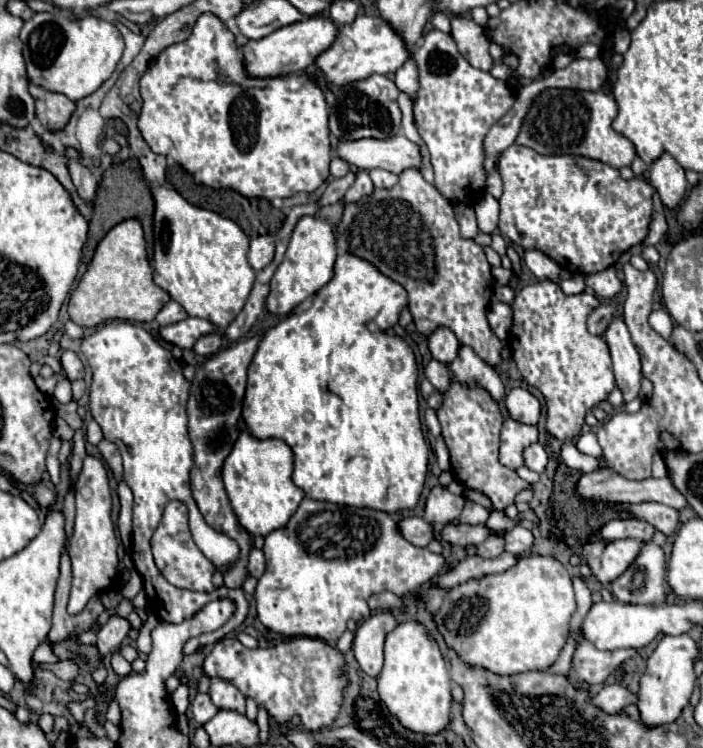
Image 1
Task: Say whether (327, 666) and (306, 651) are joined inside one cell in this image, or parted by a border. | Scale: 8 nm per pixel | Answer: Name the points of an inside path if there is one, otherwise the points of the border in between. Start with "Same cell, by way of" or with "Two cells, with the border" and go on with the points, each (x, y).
Same cell, by way of (312, 665)

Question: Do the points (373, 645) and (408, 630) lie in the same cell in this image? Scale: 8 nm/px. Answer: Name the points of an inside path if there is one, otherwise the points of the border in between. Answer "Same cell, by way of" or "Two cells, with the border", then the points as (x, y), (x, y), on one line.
Two cells, with the border (376, 678), (378, 678), (379, 673), (381, 673), (384, 665), (385, 639), (387, 638), (387, 635), (398, 625)

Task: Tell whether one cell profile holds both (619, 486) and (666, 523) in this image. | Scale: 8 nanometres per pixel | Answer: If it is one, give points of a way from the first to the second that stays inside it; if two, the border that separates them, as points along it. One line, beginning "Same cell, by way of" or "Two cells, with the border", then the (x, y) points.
Two cells, with the border (613, 505), (641, 504), (653, 502), (662, 503), (663, 505), (667, 505), (667, 507), (672, 507), (673, 509), (679, 511)

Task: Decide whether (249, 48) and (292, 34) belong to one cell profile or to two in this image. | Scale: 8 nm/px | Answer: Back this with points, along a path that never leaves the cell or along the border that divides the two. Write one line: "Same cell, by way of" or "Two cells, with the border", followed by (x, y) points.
Same cell, by way of (254, 46)

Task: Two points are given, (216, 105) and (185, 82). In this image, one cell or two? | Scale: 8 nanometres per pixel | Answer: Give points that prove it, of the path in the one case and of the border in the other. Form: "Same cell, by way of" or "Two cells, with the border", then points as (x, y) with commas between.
Same cell, by way of (214, 95)

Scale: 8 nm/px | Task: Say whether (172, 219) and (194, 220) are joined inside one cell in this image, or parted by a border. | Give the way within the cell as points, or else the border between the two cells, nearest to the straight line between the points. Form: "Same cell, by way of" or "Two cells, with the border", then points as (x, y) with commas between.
Same cell, by way of (183, 216)

